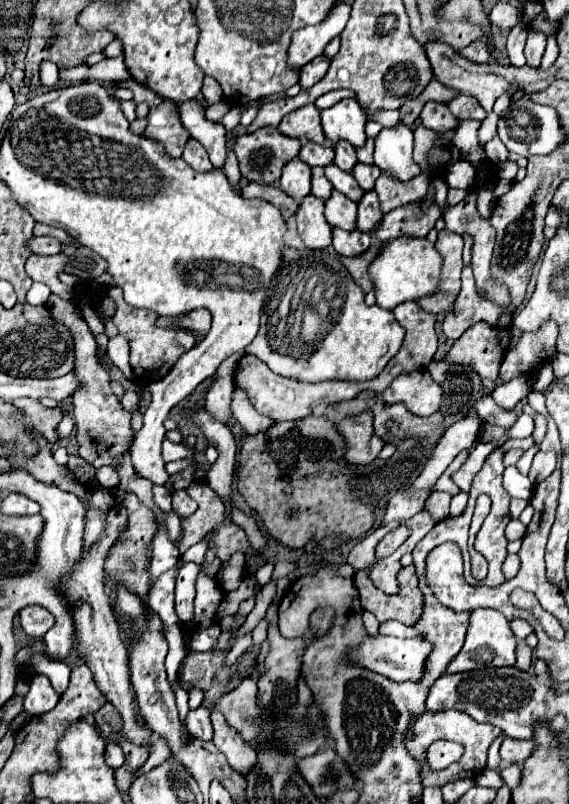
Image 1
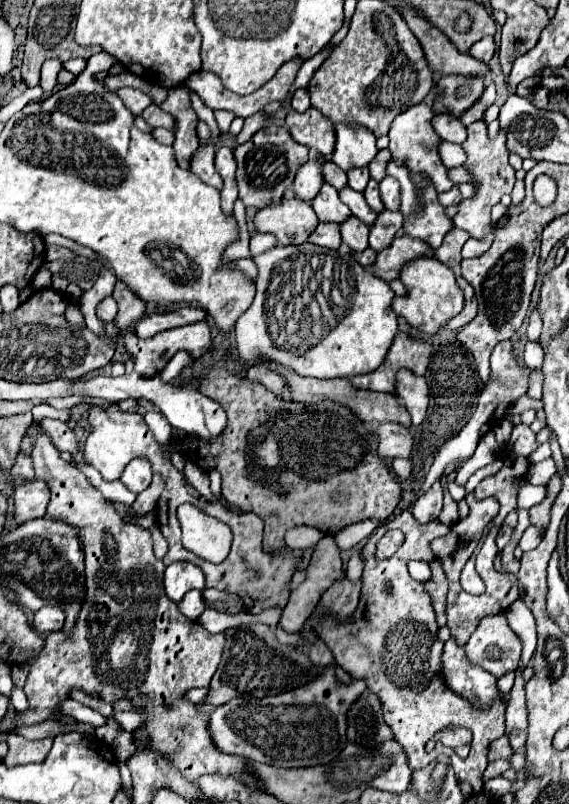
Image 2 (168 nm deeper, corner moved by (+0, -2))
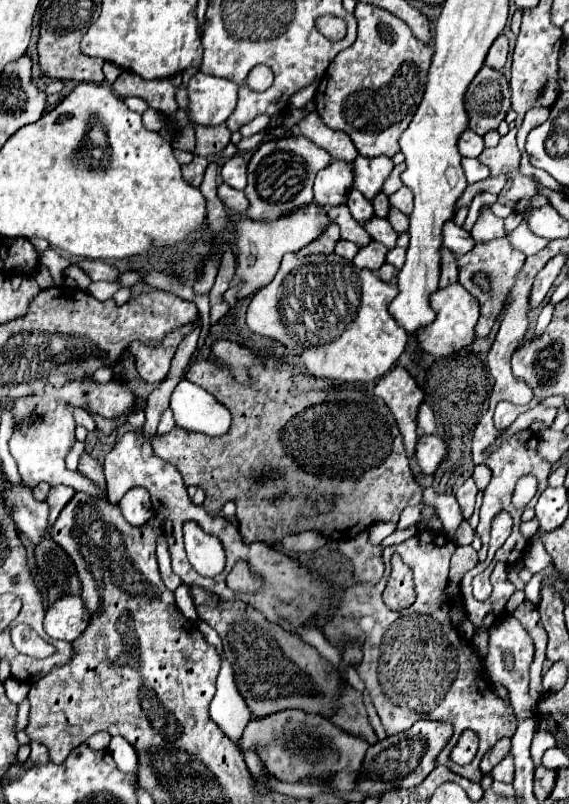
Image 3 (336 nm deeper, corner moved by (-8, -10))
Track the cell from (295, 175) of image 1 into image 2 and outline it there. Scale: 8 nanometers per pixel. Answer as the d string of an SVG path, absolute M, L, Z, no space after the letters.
M314 157L310 159L308 163L304 163L304 167L300 167L298 175L296 175L296 183L294 183L294 191L298 195L298 199L302 201L312 201L322 183L324 183L324 175L322 175L322 163L324 163L324 157Z

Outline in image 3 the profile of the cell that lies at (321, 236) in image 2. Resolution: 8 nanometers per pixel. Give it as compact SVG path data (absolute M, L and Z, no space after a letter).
M340 239L340 241L336 243L336 247L334 247L334 253L340 255L340 257L344 257L344 259L352 259L352 257L356 255L356 251L358 251L356 243L348 243L348 241L344 241L344 239Z

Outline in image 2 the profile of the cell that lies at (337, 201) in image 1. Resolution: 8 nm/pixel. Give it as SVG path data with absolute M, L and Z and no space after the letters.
M352 217L348 223L342 223L342 241L352 249L352 251L364 251L368 249L368 233L370 227L360 223L360 219Z

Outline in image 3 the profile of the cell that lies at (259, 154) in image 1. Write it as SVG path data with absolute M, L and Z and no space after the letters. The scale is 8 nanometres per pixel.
M288 135L282 139L262 143L254 151L252 159L248 161L248 185L246 185L244 193L250 201L250 207L248 207L246 215L254 221L272 223L272 221L300 209L302 205L312 203L314 177L328 163L330 163L330 155L324 149L316 147L304 135Z

